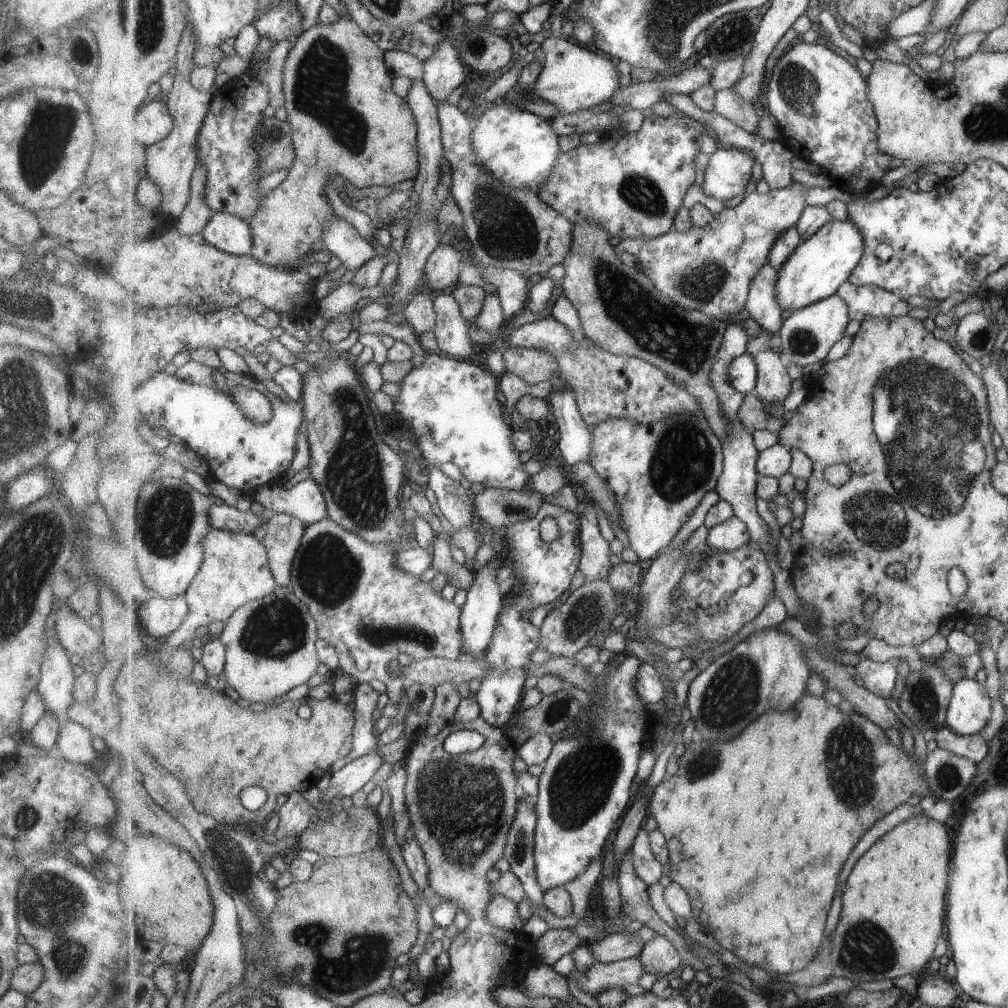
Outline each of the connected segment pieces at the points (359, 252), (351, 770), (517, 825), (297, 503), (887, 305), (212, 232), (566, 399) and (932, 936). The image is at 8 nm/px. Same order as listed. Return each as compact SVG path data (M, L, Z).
M343 218L327 220L323 240L325 248L346 266L346 270L357 272L367 260L371 262L371 258L375 258L375 248Z
M378 751L369 753L359 760L347 761L347 764L338 772L331 775L330 787L323 791L321 806L331 806L339 798L349 798L359 792L369 780L375 776L383 762Z
M529 797L520 800L503 859L511 862L511 870L521 878L526 896L535 903L541 913L547 910L547 906L535 861L535 834L538 826L536 802L537 799Z
M310 477L289 490L278 484L261 486L253 496L248 497L271 513L295 516L308 526L329 517L323 490Z
M847 280L839 288L838 294L847 302L851 320L860 324L871 318L907 316L913 310L905 299L879 286L857 286Z
M215 212L201 232L211 246L236 256L252 257L254 232L249 220Z
M571 386L557 388L551 392L549 400L560 432L558 448L566 467L576 466L579 462L591 463L593 432L579 411L576 393Z
M924 814L911 816L874 842L871 849L855 864L853 874L845 886L843 920L836 926L833 948L837 977L858 982L892 981L928 967L933 960L937 942L946 929L947 890L952 858L953 844L947 828Z

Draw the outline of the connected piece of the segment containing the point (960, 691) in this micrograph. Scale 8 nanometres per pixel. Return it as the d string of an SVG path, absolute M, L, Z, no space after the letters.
M961 680L953 688L946 725L957 734L976 735L989 722L993 712L993 700L985 686L977 680Z

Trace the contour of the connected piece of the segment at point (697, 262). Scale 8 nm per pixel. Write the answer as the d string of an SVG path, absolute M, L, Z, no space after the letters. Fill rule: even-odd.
M796 181L789 188L770 190L768 194L754 191L723 209L707 226L692 225L687 232L677 232L673 227L671 232L651 240L643 238L622 240L621 244L616 246L616 251L629 251L636 255L640 262L639 268L651 278L655 288L669 300L677 302L681 308L701 310L715 320L723 320L725 324L737 323L748 315L746 306L751 286L759 270L769 264L771 250L779 242L781 234L787 234L787 230L798 225L803 212L808 208L805 192L809 192L809 188ZM728 316L731 317L730 321L726 321Z

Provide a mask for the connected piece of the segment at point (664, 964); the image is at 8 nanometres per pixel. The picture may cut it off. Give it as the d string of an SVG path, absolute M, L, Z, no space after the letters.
M655 933L653 940L646 942L640 958L645 964L647 973L650 975L655 974L661 979L664 976L673 974L683 964L677 948L665 936L658 933Z

